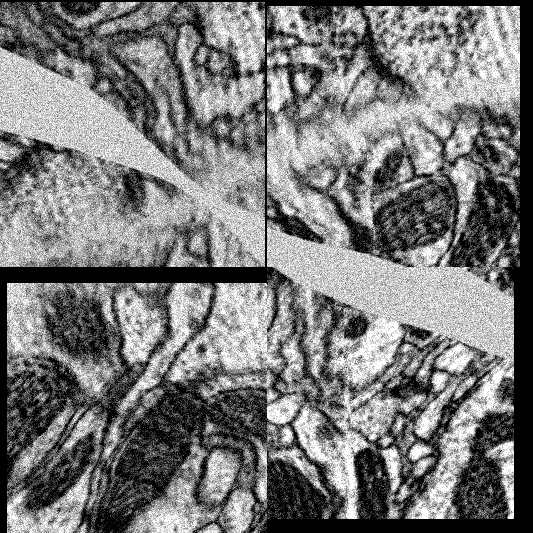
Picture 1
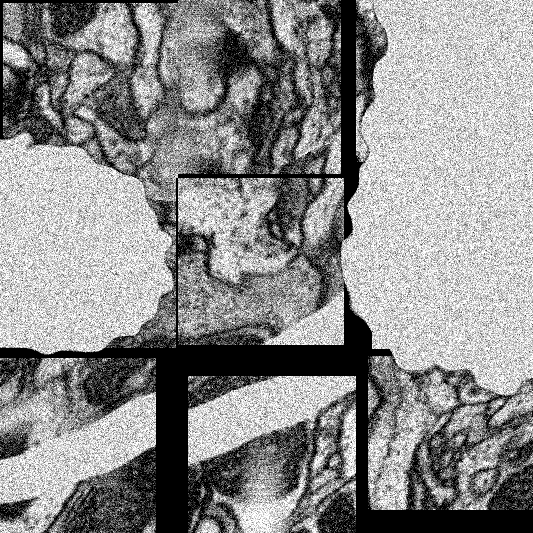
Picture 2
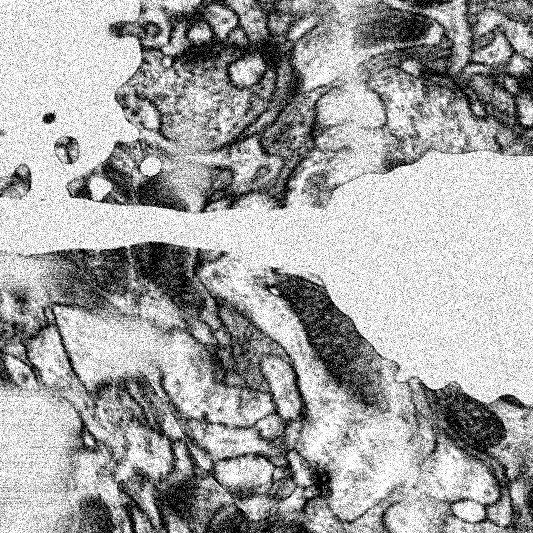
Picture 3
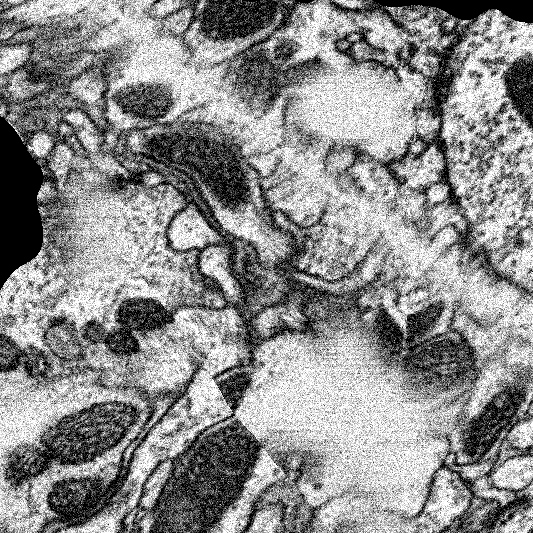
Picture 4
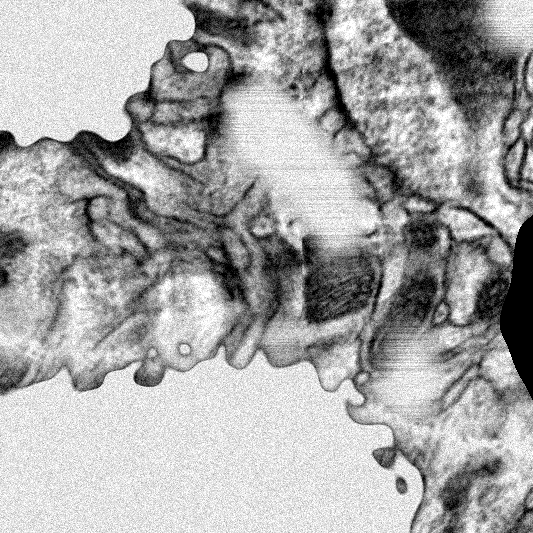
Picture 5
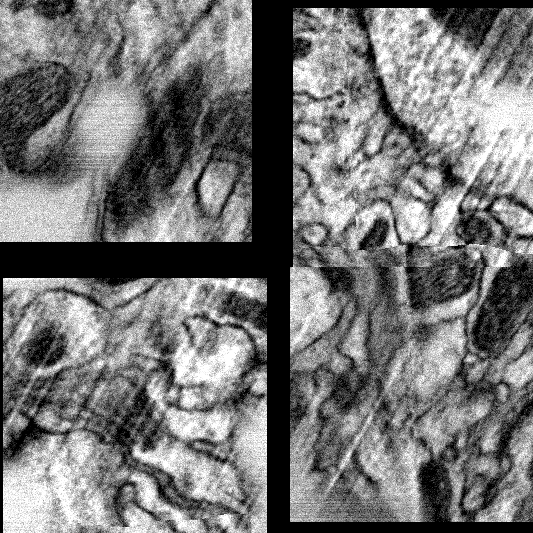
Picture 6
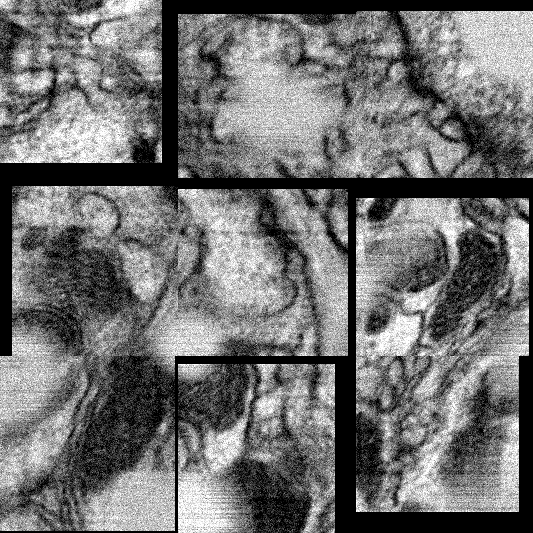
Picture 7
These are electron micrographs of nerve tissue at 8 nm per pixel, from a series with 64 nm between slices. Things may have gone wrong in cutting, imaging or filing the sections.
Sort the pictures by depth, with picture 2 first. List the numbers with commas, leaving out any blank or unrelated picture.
2, 7, 1, 6, 5, 4, 3

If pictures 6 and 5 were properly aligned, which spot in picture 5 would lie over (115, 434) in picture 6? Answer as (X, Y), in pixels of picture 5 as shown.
(89, 145)

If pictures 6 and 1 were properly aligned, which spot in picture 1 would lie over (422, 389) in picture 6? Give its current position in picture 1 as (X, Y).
(358, 383)

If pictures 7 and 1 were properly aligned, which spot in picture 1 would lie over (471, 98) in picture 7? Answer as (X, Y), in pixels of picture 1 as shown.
(439, 80)

